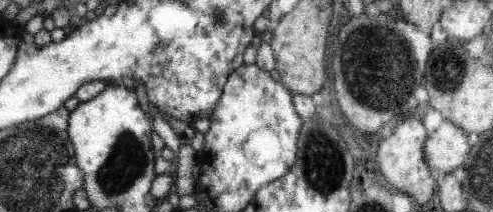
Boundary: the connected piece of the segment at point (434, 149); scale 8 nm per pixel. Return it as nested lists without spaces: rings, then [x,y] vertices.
[[[443,120],[424,143],[424,160],[428,168],[442,175],[458,168],[471,150],[466,135],[456,124]]]

